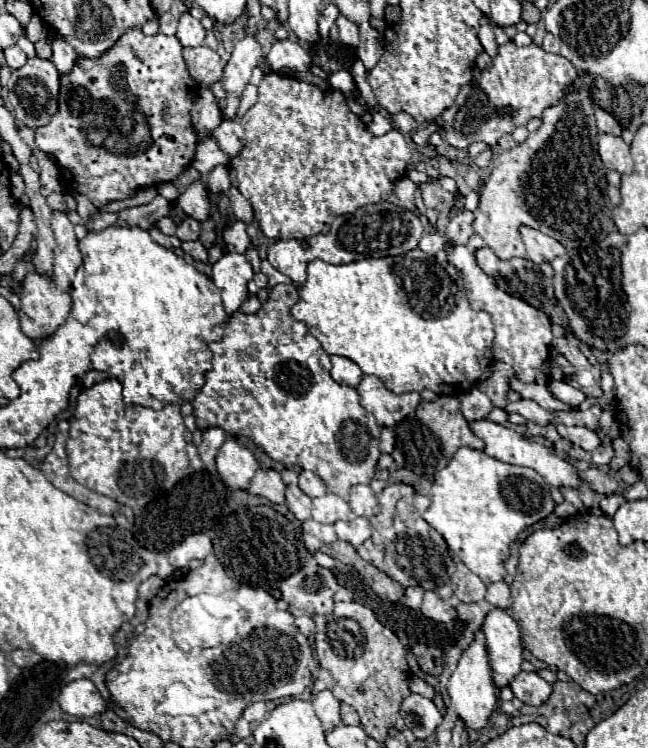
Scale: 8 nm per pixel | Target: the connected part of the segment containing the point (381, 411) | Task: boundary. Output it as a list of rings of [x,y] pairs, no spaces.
[[[364,375],[360,385],[360,405],[370,411],[382,427],[392,427],[400,423],[408,413],[412,413],[422,401],[418,393],[396,395],[384,387],[384,383],[374,375]]]

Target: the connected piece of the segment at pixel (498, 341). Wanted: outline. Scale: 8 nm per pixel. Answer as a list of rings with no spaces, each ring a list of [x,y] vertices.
[[[448,245],[446,255],[448,255],[448,263],[454,265],[464,277],[464,287],[468,291],[468,301],[472,303],[472,307],[488,311],[492,315],[494,331],[496,331],[494,357],[504,363],[510,363],[520,381],[524,381],[524,383],[536,381],[540,385],[546,385],[550,379],[546,375],[546,369],[542,367],[542,361],[548,357],[550,341],[552,341],[548,315],[540,309],[530,307],[522,299],[516,299],[516,297],[500,291],[494,285],[494,279],[488,279],[488,275],[484,275],[484,271],[480,271],[472,251],[466,245]]]

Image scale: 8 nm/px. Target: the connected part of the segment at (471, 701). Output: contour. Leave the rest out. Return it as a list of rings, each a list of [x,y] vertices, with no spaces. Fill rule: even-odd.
[[[478,629],[474,631],[474,641],[470,643],[470,647],[464,649],[458,667],[454,669],[454,673],[450,675],[448,681],[448,695],[452,701],[454,711],[458,713],[460,719],[464,719],[464,723],[472,729],[482,729],[488,723],[490,713],[496,709],[496,685],[492,681],[492,669],[488,663],[488,653],[486,653],[486,637],[484,633]]]

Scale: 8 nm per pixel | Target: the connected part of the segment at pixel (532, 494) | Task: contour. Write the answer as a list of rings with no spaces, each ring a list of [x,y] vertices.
[[[460,447],[456,455],[450,459],[450,463],[436,473],[430,489],[430,501],[432,505],[422,515],[424,521],[446,539],[450,551],[456,557],[460,557],[460,561],[472,573],[476,573],[486,585],[502,581],[506,577],[504,563],[510,557],[510,543],[516,541],[520,531],[550,515],[556,505],[550,497],[550,485],[544,483],[544,479],[536,471],[518,465],[500,463],[494,457],[488,457],[484,451],[470,447]]]

